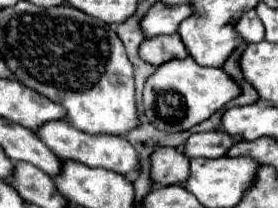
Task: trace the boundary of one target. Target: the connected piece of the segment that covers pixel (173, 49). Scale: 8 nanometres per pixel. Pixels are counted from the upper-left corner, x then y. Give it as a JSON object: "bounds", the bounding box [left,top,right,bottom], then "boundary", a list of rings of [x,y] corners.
{"bounds":[140,34,188,66],"boundary":[[[178,34],[146,38],[140,46],[140,58],[152,66],[160,66],[174,58],[186,58],[188,50]]]}

